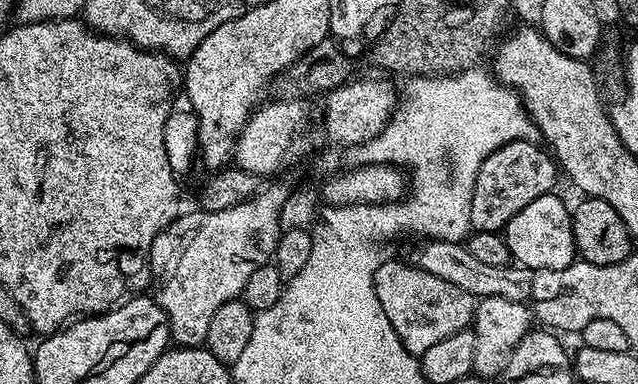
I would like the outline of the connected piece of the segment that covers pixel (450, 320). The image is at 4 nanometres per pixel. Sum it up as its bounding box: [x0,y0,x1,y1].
[374,262,476,356]

